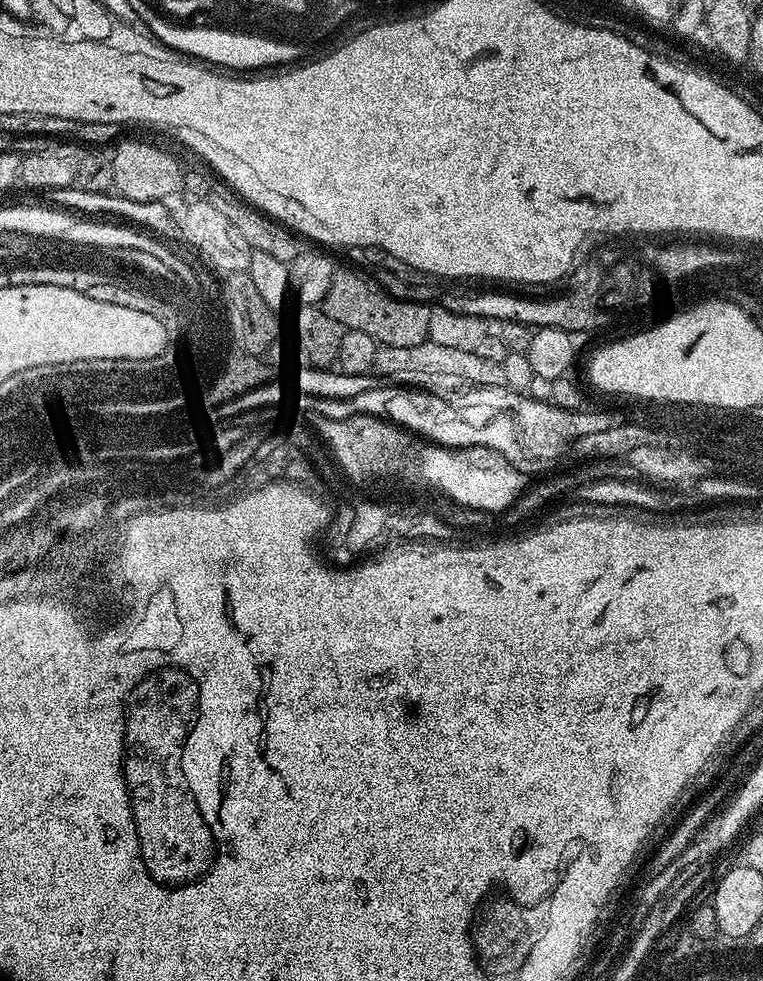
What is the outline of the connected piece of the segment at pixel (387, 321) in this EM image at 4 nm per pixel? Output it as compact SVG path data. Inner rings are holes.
M333 271L330 290L322 305L324 312L345 330L361 331L380 346L418 346L428 340L430 307L414 298L400 299L384 290L375 280L367 280L356 272Z

